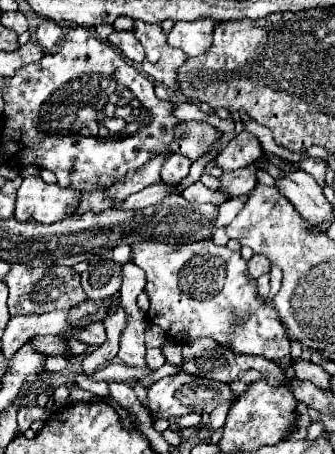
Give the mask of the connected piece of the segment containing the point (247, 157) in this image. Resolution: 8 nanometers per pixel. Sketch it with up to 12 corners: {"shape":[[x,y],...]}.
{"shape":[[243,131],[221,151],[223,171],[263,157],[257,137]]}

